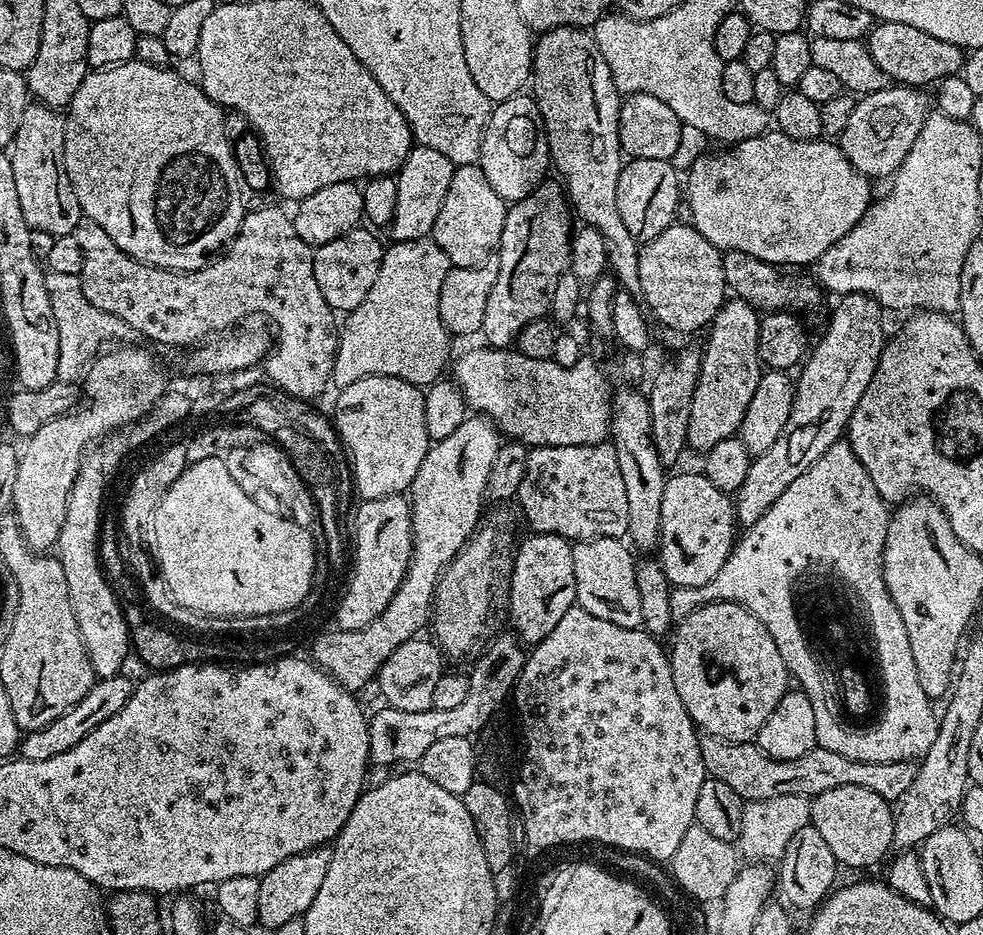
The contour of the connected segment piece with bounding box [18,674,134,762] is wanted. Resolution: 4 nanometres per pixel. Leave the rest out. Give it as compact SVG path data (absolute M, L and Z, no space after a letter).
M121 674L97 679L92 689L74 707L66 710L66 714L54 718L54 722L46 726L25 731L18 749L19 759L42 762L42 758L54 758L54 754L62 754L62 750L70 750L70 746L78 746L78 742L82 742L82 738L86 738L90 730L102 726L106 718L118 714L118 710L126 706L134 687L133 681L128 681L126 676Z

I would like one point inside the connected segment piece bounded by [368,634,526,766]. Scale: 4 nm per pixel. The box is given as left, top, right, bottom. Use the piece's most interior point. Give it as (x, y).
(396, 736)

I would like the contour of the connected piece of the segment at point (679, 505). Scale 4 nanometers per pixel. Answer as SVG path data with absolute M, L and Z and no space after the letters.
M699 471L680 472L677 476L669 475L662 490L662 516L660 518L660 543L658 559L666 574L669 585L677 588L706 586L722 570L728 555L734 547L732 528L737 527L734 500L727 492L718 490Z

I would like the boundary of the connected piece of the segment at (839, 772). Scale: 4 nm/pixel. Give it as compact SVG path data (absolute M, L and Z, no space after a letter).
M707 734L700 736L700 753L705 773L713 780L726 782L726 786L730 786L730 790L734 790L734 794L738 794L745 802L777 798L778 795L815 798L818 794L826 794L826 790L834 790L834 786L866 786L866 790L874 790L874 794L880 794L884 800L899 802L916 774L911 760L889 764L858 762L819 746L806 750L802 758L775 760L755 743L732 744L728 740Z

